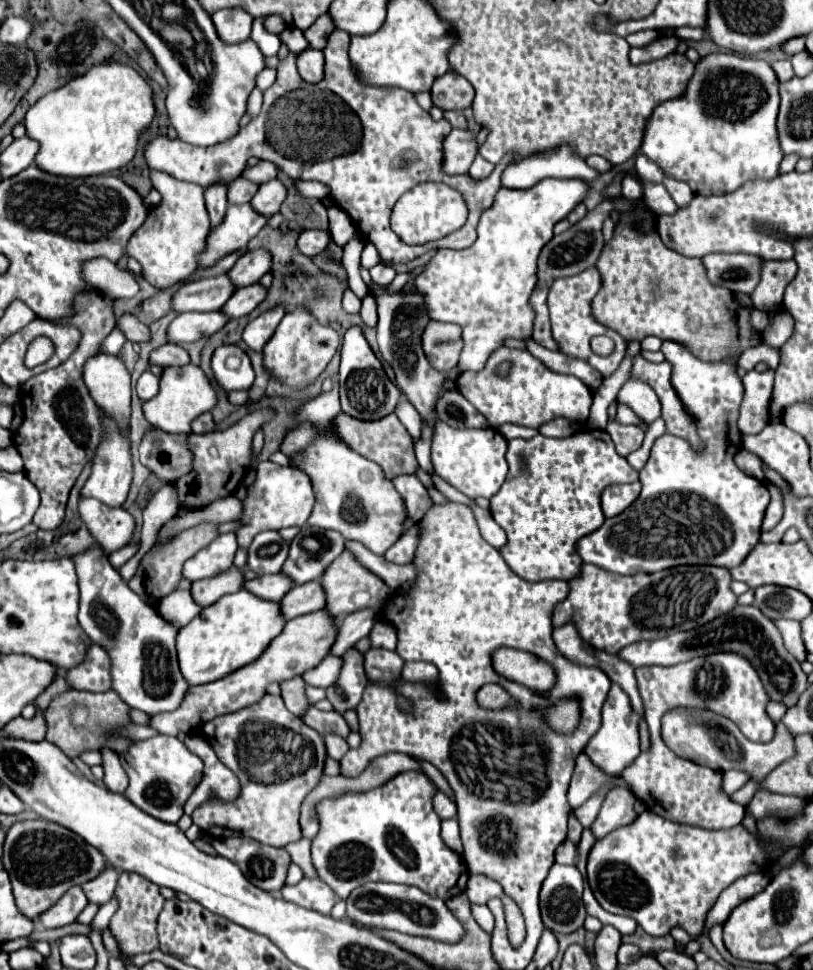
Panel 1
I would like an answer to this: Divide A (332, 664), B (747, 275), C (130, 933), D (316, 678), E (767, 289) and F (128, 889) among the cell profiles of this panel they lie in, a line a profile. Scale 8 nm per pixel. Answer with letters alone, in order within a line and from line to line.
A D
B
C F
E

